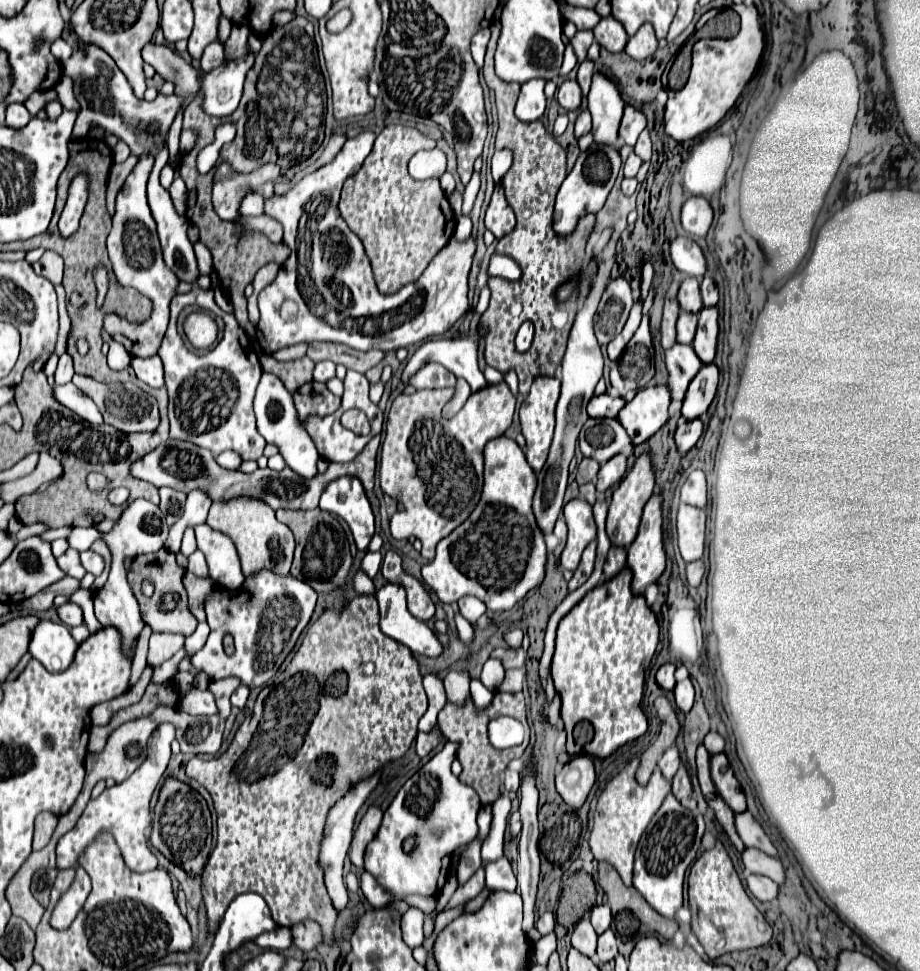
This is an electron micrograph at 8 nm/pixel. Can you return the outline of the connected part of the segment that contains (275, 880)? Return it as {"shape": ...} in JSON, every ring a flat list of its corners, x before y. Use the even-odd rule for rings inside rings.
{"shape":[[356,597,352,601,348,601,344,607,340,609,326,609,308,629,300,649,296,651,296,655,292,657,290,665,278,673,272,681,266,683,266,687,258,693,256,705,252,709,252,715,244,719,244,723,238,727,230,747,216,759,212,761,198,761,198,757,192,757,186,765,186,775,200,781,212,795,214,801,214,809,218,813,218,837,216,837,216,847,210,853,210,859,204,867,202,873,202,895,204,895,204,903,208,909,208,925,210,929,218,929,220,919,224,917,226,907,230,905,230,901,246,891,254,891,260,893,270,911,272,917,278,925,284,927,292,927,296,923,300,923,302,919,314,919,320,927,322,927,322,937,324,941,332,941,332,937,336,935,336,925,340,919,340,913,334,909,328,893,326,893,326,885,324,885,324,869,320,867,318,855,320,855,320,841,324,839,324,825,326,825,326,817,328,817,328,809,332,809,332,803,338,801,338,797,342,797,344,793,348,793,348,789,352,789,352,785,356,785,356,781,362,781,364,777,370,777,372,773,380,771,382,767,386,767,388,763,400,759,412,745,412,741,416,739,418,733,418,721,420,717,426,713,428,709,428,699,422,687,422,677,418,671,418,661,414,659,412,651,408,647,404,647,402,643,386,637,380,631,380,613,378,613,378,603,374,597],[372,663,374,671,372,673,364,673,364,667]]}

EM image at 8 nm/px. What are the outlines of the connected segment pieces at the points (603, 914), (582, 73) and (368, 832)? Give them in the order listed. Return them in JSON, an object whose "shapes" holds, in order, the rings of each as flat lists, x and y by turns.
{"shapes":[[[596,905,596,907,592,907,590,921,592,921,592,925,594,925,594,929,596,929,598,935,604,933,604,931,610,927,610,923,612,923,610,907,608,907,608,905]],[[586,59,584,63,580,63,578,67,578,83,580,83,580,88,584,98,587,97,590,90,592,73,594,73,594,63,592,63,592,61]],[[372,805,372,807,368,807,368,811,360,819,358,827,354,829,352,845,350,845,350,851,348,851,348,857,350,857,350,861,352,861,354,867,358,867,358,869,364,867,364,861,362,861,364,849,366,849,368,841,372,841,376,837,380,821,382,821,382,811]]]}

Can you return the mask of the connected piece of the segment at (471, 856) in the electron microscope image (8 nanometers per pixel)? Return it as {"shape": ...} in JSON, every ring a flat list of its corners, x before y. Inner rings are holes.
{"shape":[[475,839,467,845,462,853,456,870,459,886,466,883,481,866,481,846,482,841]]}

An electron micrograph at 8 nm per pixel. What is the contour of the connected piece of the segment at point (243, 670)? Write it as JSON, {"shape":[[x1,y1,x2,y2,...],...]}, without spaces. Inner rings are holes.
{"shape":[[264,569,246,577,240,589,224,589,216,585,204,601,210,637,192,657,192,665,206,671,212,681,238,677,248,687,260,687,274,677,286,655,292,651,296,639,312,617,314,605,316,591,310,585,292,575,276,577,276,573,268,573],[226,633,234,635,234,655,226,655,222,651,222,637]]}

